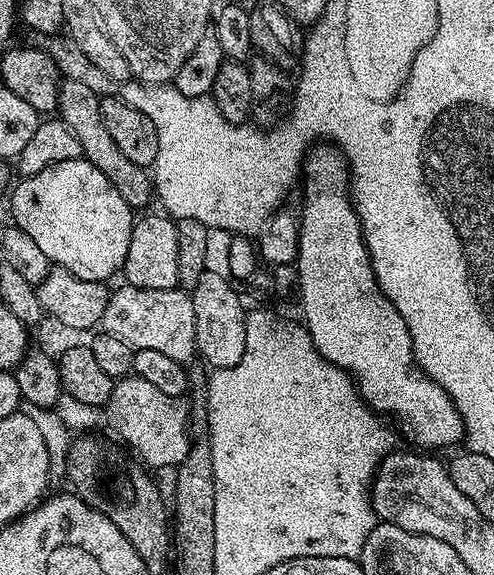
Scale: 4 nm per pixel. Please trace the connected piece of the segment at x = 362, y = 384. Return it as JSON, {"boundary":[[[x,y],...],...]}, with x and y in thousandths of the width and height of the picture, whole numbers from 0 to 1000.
{"boundary":[[[668,247],[648,249],[623,263],[611,304],[617,311],[609,320],[613,376],[601,450],[605,522],[634,602],[660,626],[711,652],[753,717],[802,723],[842,781],[913,779],[927,765],[931,770],[939,763],[937,729],[925,706],[901,677],[840,631],[828,567],[820,567],[804,532],[779,518],[755,473],[711,346],[711,296],[700,271]]]}

